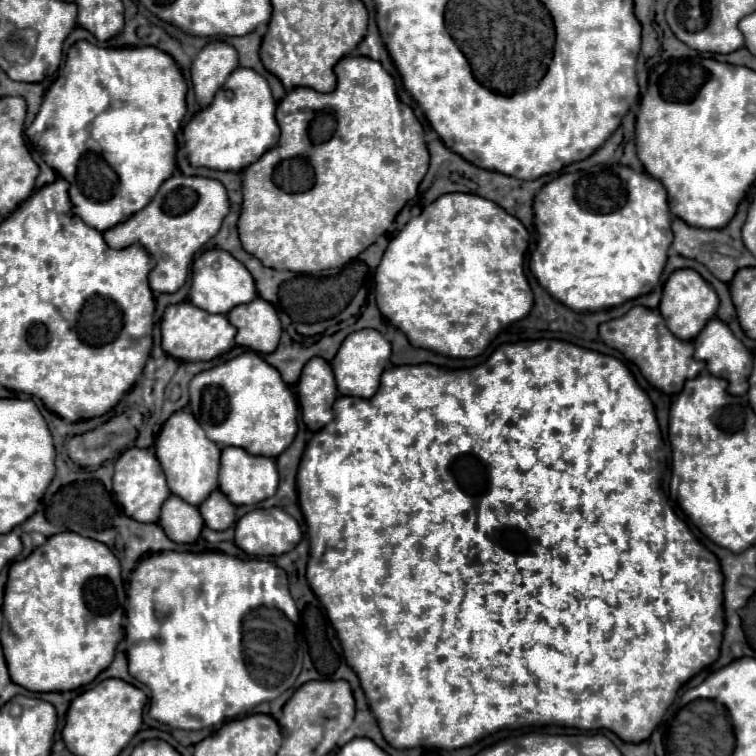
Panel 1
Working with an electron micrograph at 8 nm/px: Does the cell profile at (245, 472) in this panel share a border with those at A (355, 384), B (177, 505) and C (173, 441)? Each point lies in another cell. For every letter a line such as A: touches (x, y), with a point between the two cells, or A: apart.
A: apart
B: apart
C: touches (220, 467)

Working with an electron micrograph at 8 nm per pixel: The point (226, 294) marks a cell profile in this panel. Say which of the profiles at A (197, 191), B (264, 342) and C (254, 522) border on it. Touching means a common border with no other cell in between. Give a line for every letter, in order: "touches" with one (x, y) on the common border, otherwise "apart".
A: touches (193, 260)
B: touches (241, 303)
C: apart

